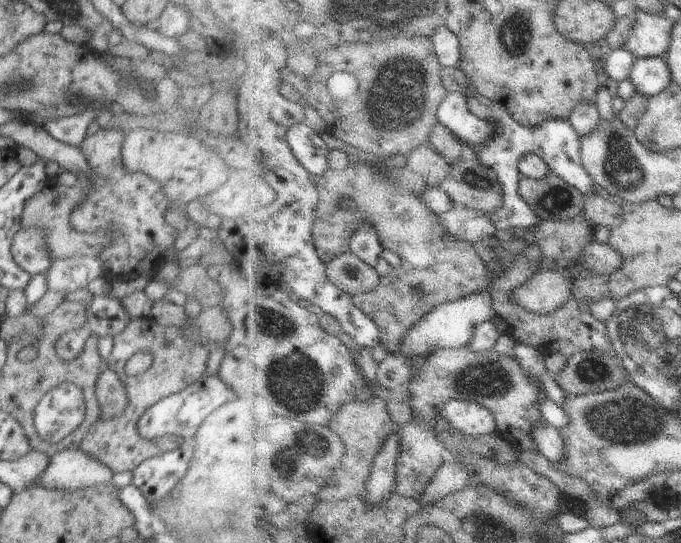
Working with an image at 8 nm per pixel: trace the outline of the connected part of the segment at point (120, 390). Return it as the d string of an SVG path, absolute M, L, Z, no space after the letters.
M107 368L99 376L95 386L95 394L102 418L116 418L127 407L126 389L113 370Z

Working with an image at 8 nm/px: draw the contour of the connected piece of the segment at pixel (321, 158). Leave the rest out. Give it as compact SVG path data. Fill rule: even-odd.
M302 123L292 127L289 132L290 147L296 158L313 175L323 175L331 164L331 152L328 142L322 138L322 133Z

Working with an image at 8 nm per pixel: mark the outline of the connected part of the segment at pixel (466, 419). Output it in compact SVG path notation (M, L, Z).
M452 400L442 416L462 434L488 436L499 430L496 414L488 406L474 401Z

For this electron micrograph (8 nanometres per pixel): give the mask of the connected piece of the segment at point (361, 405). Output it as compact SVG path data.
M374 397L370 402L352 401L344 404L342 410L334 416L331 427L346 442L346 458L339 472L316 495L320 501L344 501L366 494L366 484L370 482L379 453L384 450L388 438L392 434L401 433L404 428L403 424L396 424L392 420L389 403L380 397Z

